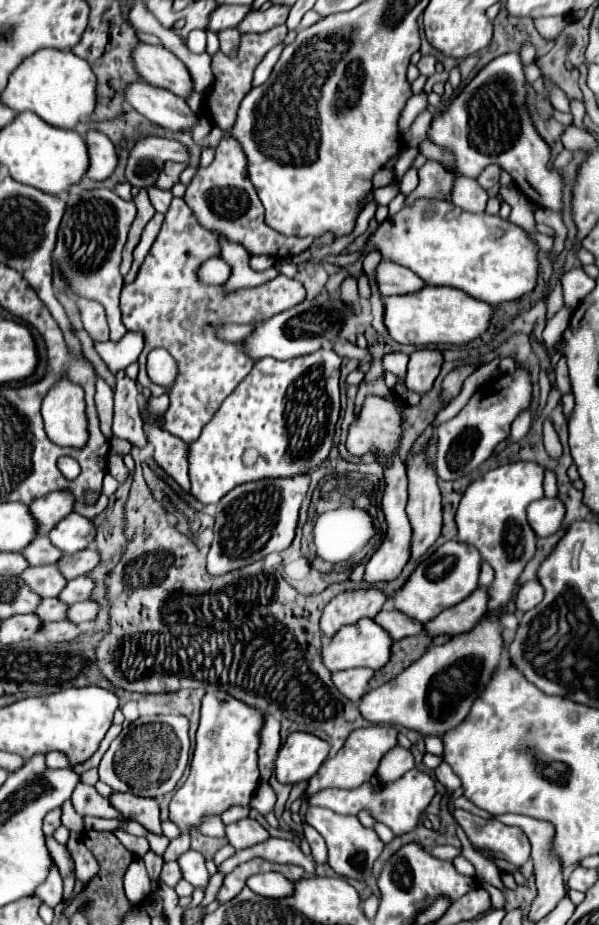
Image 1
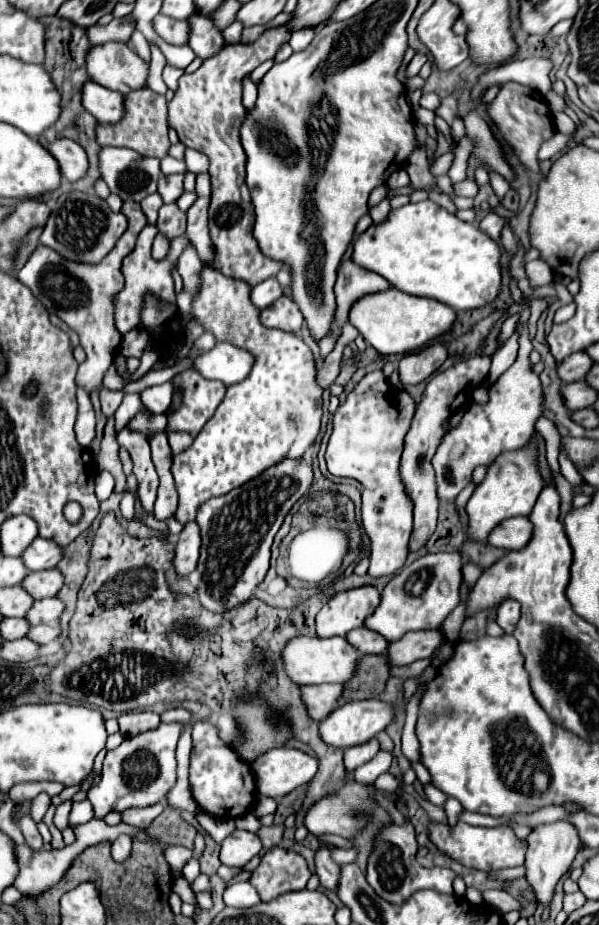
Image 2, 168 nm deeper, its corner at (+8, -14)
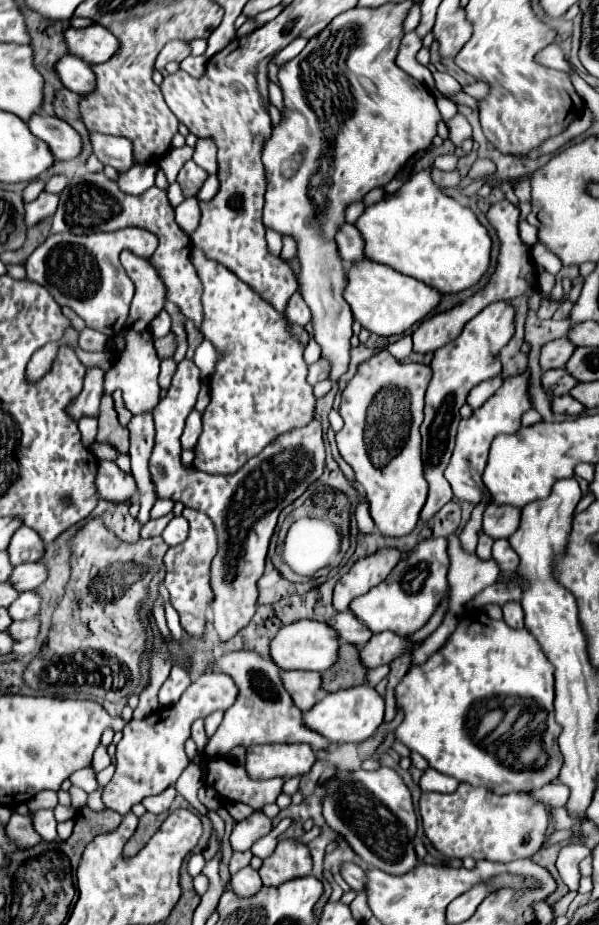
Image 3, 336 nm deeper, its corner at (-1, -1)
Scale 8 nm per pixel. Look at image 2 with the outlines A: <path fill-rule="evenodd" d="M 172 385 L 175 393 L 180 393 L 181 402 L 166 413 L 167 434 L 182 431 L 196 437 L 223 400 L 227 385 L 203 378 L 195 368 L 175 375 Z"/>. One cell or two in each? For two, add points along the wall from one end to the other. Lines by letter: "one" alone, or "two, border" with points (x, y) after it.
A: one

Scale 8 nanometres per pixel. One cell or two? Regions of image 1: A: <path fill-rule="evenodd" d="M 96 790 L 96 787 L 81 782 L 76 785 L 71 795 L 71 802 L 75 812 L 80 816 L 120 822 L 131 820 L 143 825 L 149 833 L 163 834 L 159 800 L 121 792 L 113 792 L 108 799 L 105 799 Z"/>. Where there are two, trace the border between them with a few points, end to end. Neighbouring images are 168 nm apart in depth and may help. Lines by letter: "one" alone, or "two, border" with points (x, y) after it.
A: two, border (108, 799), (118, 810), (129, 819)

